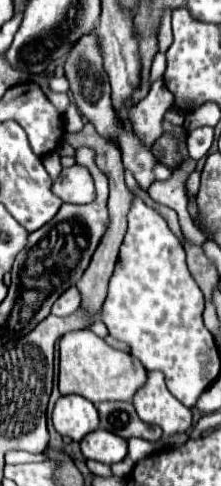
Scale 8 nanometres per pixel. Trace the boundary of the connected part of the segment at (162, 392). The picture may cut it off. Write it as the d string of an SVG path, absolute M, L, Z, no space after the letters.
M148 371L144 387L134 395L134 407L144 423L164 429L162 443L168 435L186 433L192 425L192 411L166 389L164 373L160 371Z

